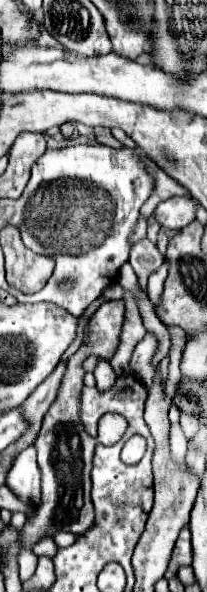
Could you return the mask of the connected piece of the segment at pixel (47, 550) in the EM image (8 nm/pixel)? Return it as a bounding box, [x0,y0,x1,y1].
[33,537,58,558]

